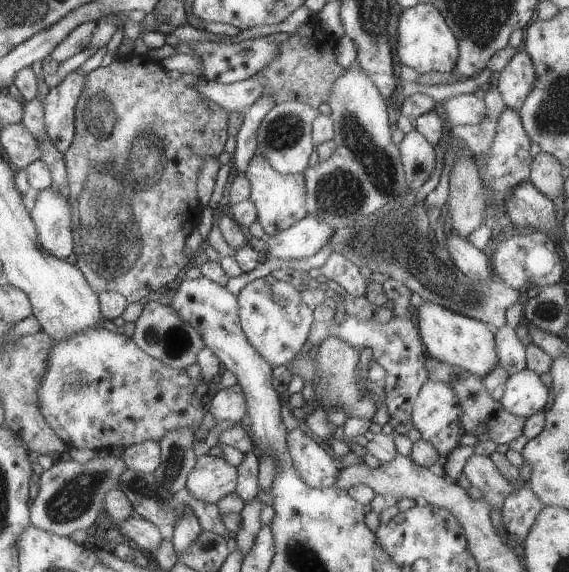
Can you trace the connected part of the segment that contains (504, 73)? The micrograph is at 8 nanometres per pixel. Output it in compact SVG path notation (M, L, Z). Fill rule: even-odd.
M526 51L515 52L510 61L494 75L494 82L502 102L510 110L520 110L532 86L536 74Z

